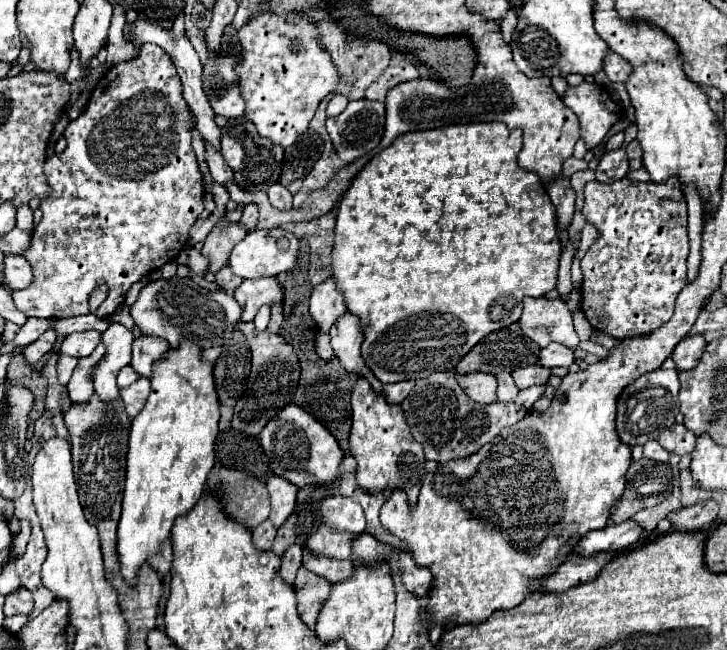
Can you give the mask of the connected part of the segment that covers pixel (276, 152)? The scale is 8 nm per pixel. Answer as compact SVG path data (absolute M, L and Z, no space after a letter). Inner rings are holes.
M229 119L221 129L221 153L227 165L233 169L237 185L243 191L267 191L273 183L279 181L281 163L283 163L283 147L273 145L269 139L261 137L249 119Z

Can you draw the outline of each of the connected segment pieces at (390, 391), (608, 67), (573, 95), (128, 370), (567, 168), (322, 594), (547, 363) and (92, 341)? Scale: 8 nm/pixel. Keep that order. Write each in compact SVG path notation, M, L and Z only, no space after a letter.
M401 381L401 383L393 383L393 385L385 385L385 397L387 397L387 401L393 405L399 405L407 395L409 395L409 391L413 389L413 385L415 385L415 381Z
M607 51L605 59L603 59L603 71L607 73L609 81L619 81L619 83L625 83L629 73L631 73L631 65L621 59L617 53L613 51Z
M585 81L577 87L567 87L561 99L579 117L581 139L587 149L597 147L607 137L613 123L621 119L621 107L603 85Z
M123 367L121 369L121 373L119 373L119 377L117 377L117 385L119 387L127 387L127 385L131 385L133 381L137 381L141 375L137 373L137 371L133 371L133 367Z
M570 157L563 164L562 174L569 178L573 173L580 170L585 170L588 168L588 163L582 159L577 159L575 157Z
M301 567L297 571L297 579L295 579L293 587L295 587L297 598L297 609L303 623L309 629L315 629L317 615L319 615L325 599L329 597L331 583L327 579L321 579L319 575L307 571L305 567Z
M551 343L551 345L547 345L545 349L539 351L537 365L553 369L553 367L569 367L573 361L575 361L575 357L573 357L571 349L563 347L559 343Z
M99 331L71 333L71 335L65 337L65 341L61 345L61 353L73 355L73 357L89 357L99 343L101 343L101 333Z

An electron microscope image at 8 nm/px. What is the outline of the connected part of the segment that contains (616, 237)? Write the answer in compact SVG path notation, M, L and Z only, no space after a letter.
M627 177L615 183L589 181L585 185L583 215L587 223L595 225L599 231L597 241L581 259L581 307L593 329L609 333L615 339L625 339L651 333L667 323L673 315L679 291L687 285L687 201L681 191L681 183L677 183L677 179L669 179L669 183L639 183L629 181Z

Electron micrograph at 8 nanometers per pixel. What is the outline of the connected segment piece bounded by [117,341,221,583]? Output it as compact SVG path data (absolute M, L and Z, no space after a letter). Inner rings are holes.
M181 341L181 347L177 347L177 351L169 349L169 355L165 355L165 359L157 359L157 363L153 365L153 375L151 375L151 393L141 409L141 413L133 419L131 425L131 437L129 437L129 453L127 453L127 481L125 481L125 497L123 497L123 513L121 513L121 521L119 521L119 531L117 531L117 551L119 551L119 559L121 559L121 573L125 577L125 581L133 583L137 569L147 561L149 555L157 553L161 543L165 541L165 537L171 535L171 527L173 521L181 515L181 513L189 513L193 509L193 505L201 499L203 489L205 489L205 479L209 475L209 471L215 465L215 439L217 439L217 431L219 431L219 399L215 393L215 379L213 379L213 363L205 361L203 351L199 347L193 347L193 343L189 341Z

